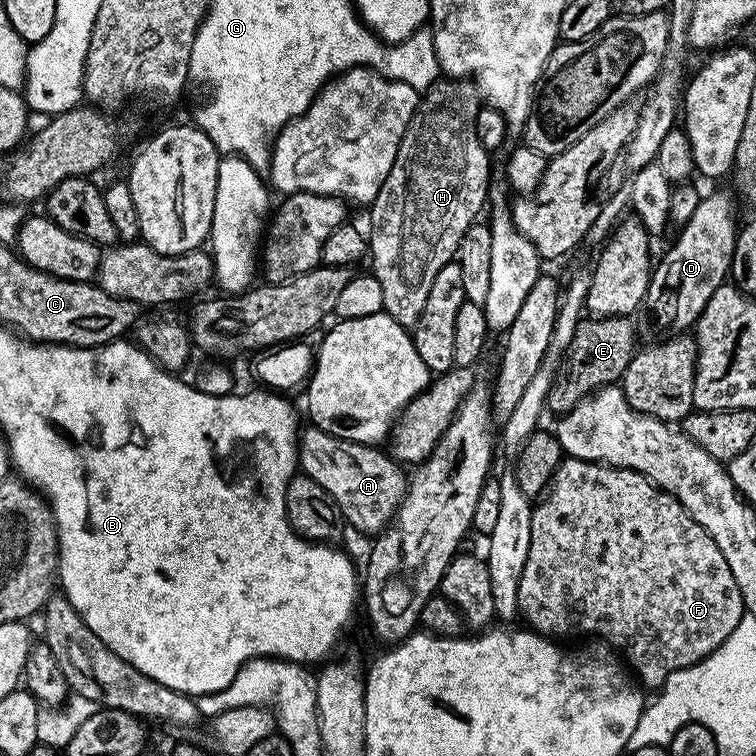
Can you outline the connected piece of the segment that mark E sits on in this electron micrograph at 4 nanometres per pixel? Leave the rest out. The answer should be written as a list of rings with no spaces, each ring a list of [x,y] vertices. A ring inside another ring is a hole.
[[[598,316],[580,321],[553,375],[546,405],[549,413],[569,412],[579,400],[586,399],[599,388],[617,383],[623,377],[638,348],[636,328],[632,322],[626,316]]]

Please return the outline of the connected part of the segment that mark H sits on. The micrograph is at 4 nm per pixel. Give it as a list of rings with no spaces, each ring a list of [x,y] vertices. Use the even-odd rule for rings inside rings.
[[[444,78],[433,83],[423,93],[410,126],[406,126],[406,134],[402,134],[402,142],[398,146],[394,166],[390,166],[390,174],[386,174],[386,182],[382,182],[378,194],[372,199],[372,236],[370,232],[367,237],[370,260],[372,256],[370,272],[382,286],[384,311],[403,328],[415,328],[418,314],[422,314],[422,309],[426,307],[430,285],[434,283],[438,270],[453,263],[462,234],[466,234],[468,227],[477,223],[479,216],[476,215],[483,210],[484,204],[486,208],[489,203],[490,152],[482,146],[476,133],[476,115],[481,107],[479,92],[475,84],[467,79]]]

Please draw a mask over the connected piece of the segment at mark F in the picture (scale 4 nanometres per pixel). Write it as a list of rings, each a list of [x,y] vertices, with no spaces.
[[[571,458],[561,460],[543,497],[535,501],[530,522],[530,548],[518,586],[517,606],[522,620],[528,623],[525,625],[541,636],[561,638],[560,636],[570,635],[577,628],[580,632],[589,632],[592,635],[589,637],[599,638],[603,643],[615,648],[634,673],[635,679],[645,689],[652,688],[651,690],[661,688],[666,678],[670,678],[670,674],[694,666],[706,659],[711,652],[718,650],[718,646],[722,646],[722,642],[726,642],[726,638],[734,634],[734,626],[738,626],[738,622],[742,622],[746,614],[738,582],[734,582],[734,574],[730,574],[730,566],[726,566],[722,550],[718,550],[714,538],[710,538],[710,534],[706,534],[706,530],[702,530],[702,526],[698,526],[698,522],[690,518],[686,509],[669,492],[651,484],[641,472]]]

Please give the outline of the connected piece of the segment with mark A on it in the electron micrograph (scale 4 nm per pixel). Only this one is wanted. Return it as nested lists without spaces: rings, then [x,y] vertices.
[[[308,426],[298,436],[298,464],[303,475],[314,478],[330,494],[347,523],[349,520],[358,531],[371,534],[383,532],[392,523],[409,481],[405,469],[387,451],[380,450],[371,444],[331,436],[315,426]]]

